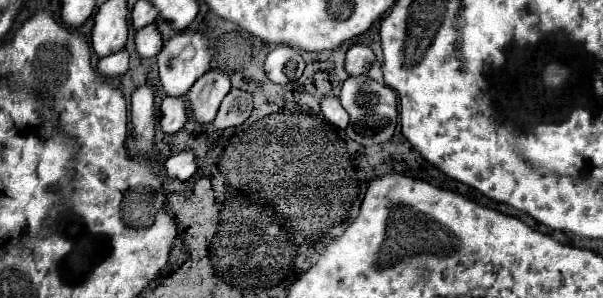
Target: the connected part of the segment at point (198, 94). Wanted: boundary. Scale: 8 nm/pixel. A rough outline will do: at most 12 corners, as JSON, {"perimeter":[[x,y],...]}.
{"perimeter":[[218,70],[202,74],[188,92],[198,126],[214,120],[230,80]]}

